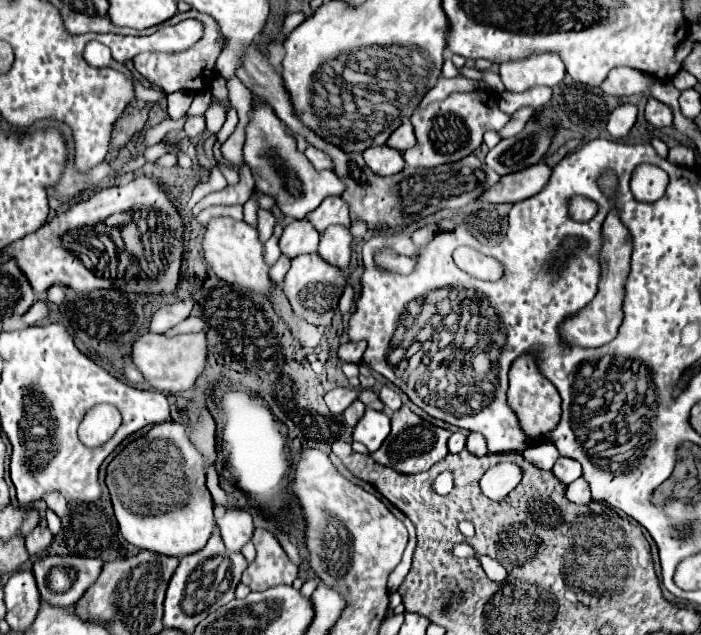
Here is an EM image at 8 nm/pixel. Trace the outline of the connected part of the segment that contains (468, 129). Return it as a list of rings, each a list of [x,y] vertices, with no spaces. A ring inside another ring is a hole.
[[[474,90],[474,92],[456,92],[440,102],[430,102],[424,108],[416,108],[410,122],[418,144],[406,150],[402,156],[408,166],[414,168],[432,168],[440,164],[450,164],[472,154],[482,144],[482,134],[486,130],[500,130],[510,120],[508,114],[500,112],[496,106],[496,92]]]

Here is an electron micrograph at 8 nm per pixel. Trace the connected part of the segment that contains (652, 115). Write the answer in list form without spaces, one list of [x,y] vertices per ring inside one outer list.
[[[648,98],[646,102],[646,110],[644,110],[644,118],[654,126],[654,128],[662,128],[662,126],[672,126],[672,110],[658,102],[656,98]]]

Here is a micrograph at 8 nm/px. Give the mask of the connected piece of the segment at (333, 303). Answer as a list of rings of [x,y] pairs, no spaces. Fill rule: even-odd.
[[[304,254],[294,258],[284,278],[284,294],[290,300],[294,314],[316,326],[328,326],[332,322],[344,286],[346,286],[344,272],[326,264],[318,254]]]

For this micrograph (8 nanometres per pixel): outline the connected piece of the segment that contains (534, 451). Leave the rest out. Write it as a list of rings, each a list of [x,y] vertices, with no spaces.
[[[542,440],[542,442],[536,442],[536,444],[532,444],[532,446],[528,446],[524,452],[522,452],[522,456],[530,462],[530,464],[534,464],[534,466],[538,466],[538,468],[542,468],[542,470],[552,470],[552,466],[554,466],[554,462],[558,460],[558,450],[556,450],[556,446],[552,444],[552,442],[546,442],[546,440]]]

